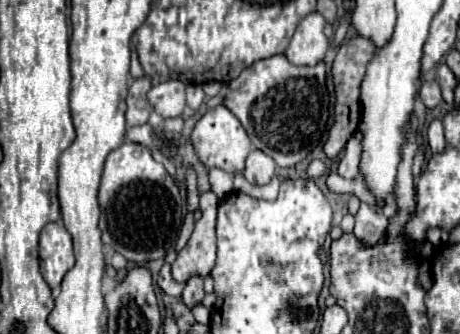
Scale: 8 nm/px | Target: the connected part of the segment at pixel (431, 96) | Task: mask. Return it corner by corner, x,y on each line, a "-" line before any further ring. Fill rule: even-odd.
423,81
421,85
421,91
419,91
419,99
423,101
425,107
433,109
441,103
441,89
439,89
439,83
437,81

